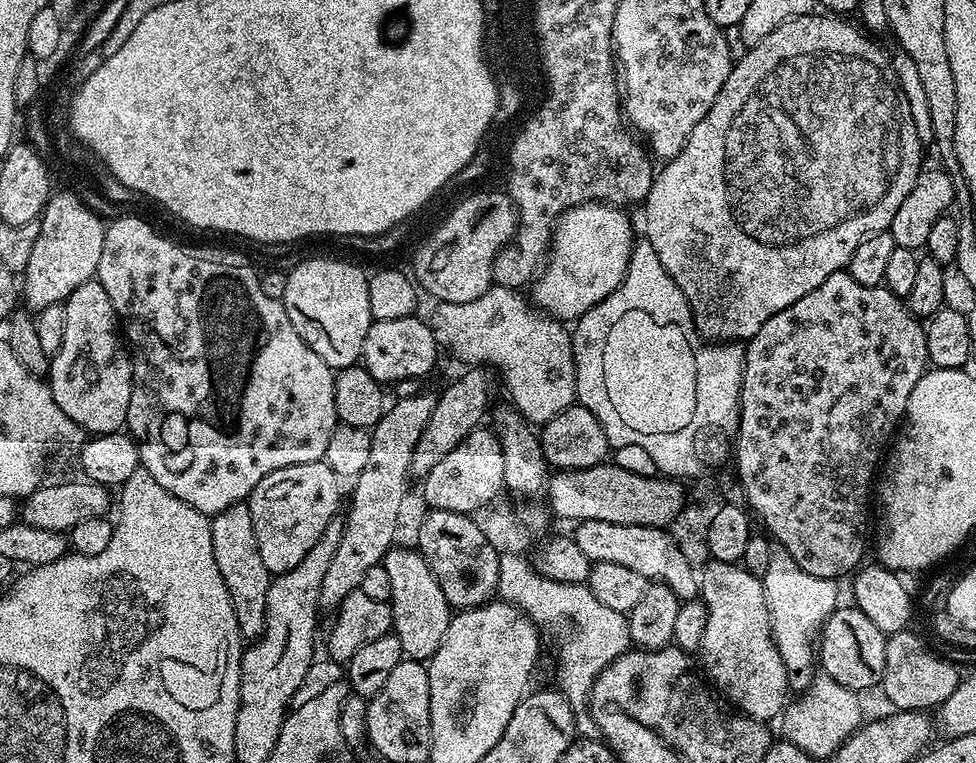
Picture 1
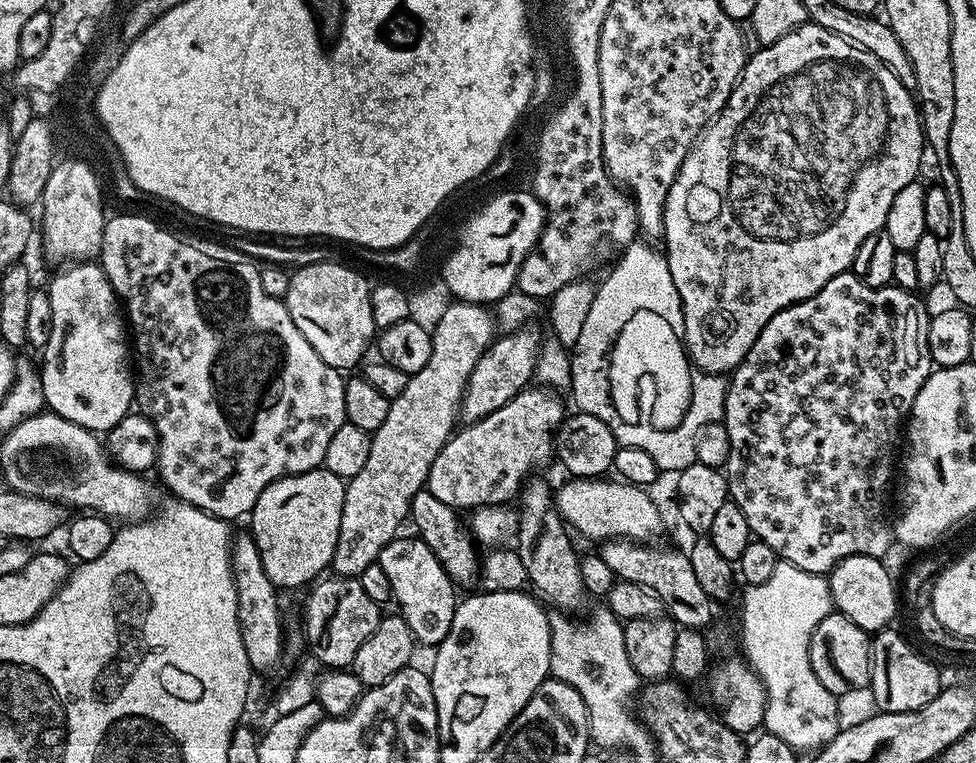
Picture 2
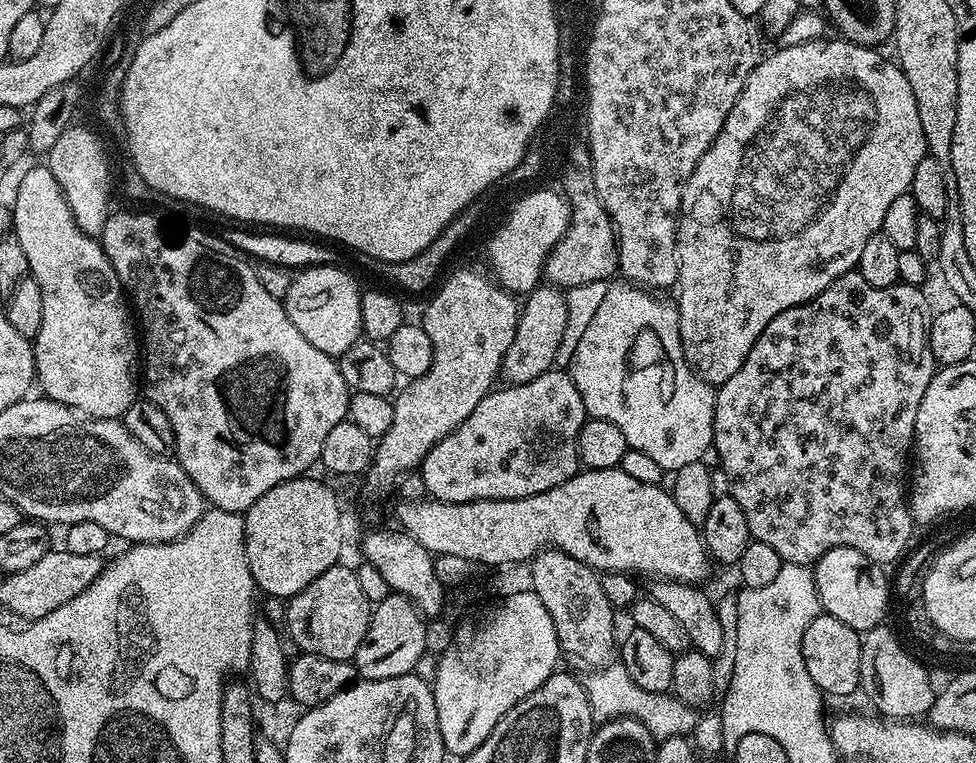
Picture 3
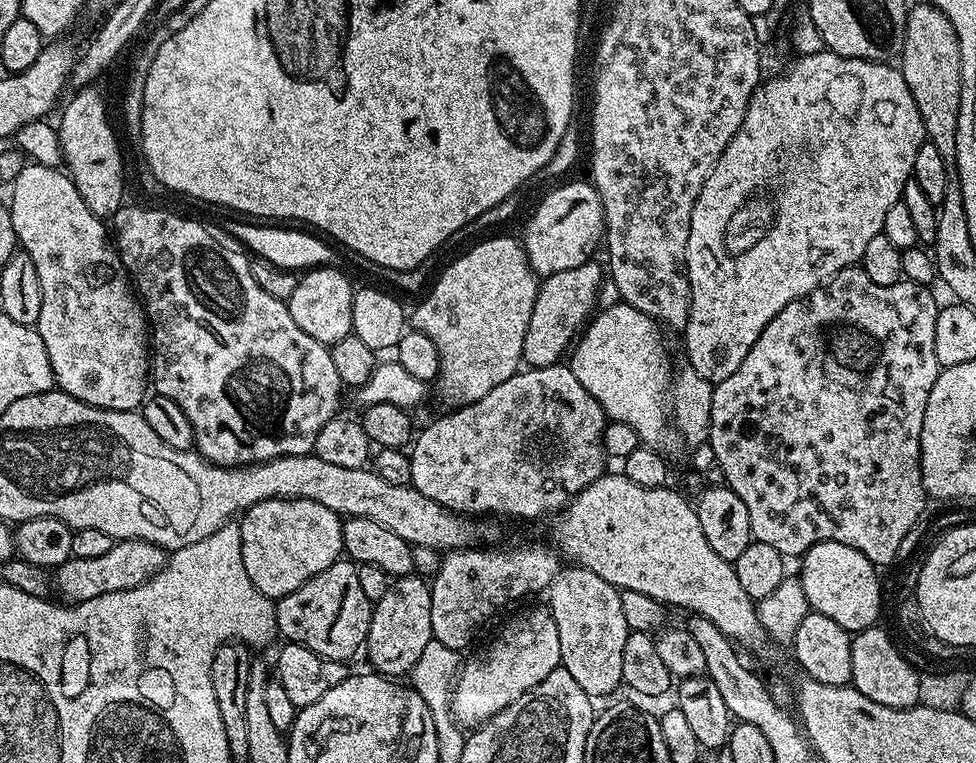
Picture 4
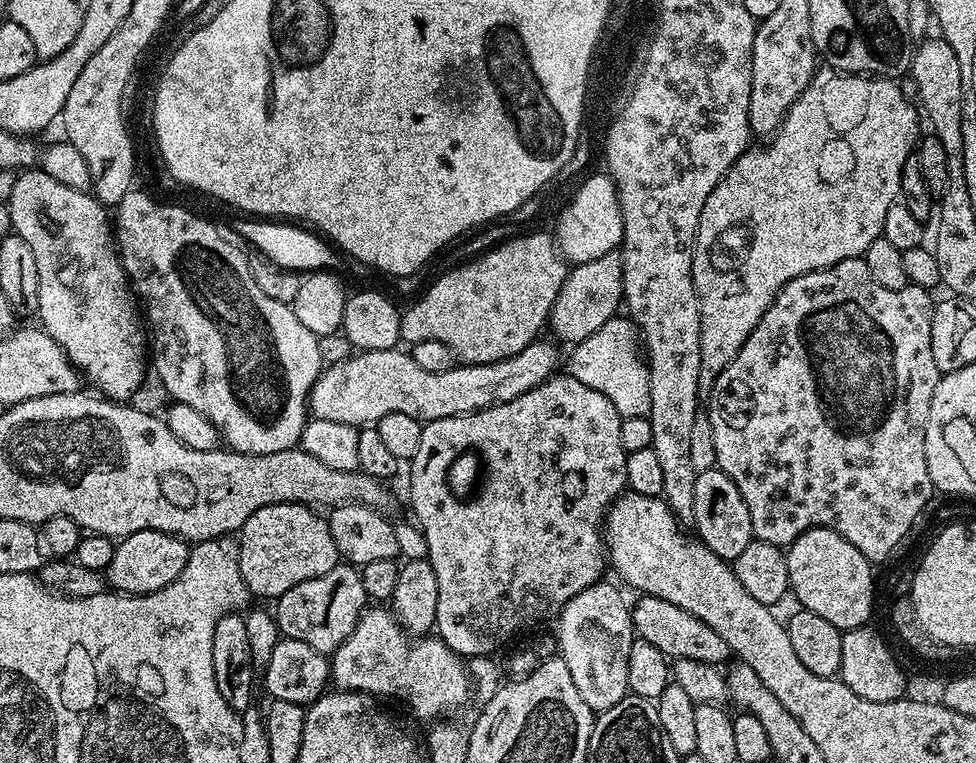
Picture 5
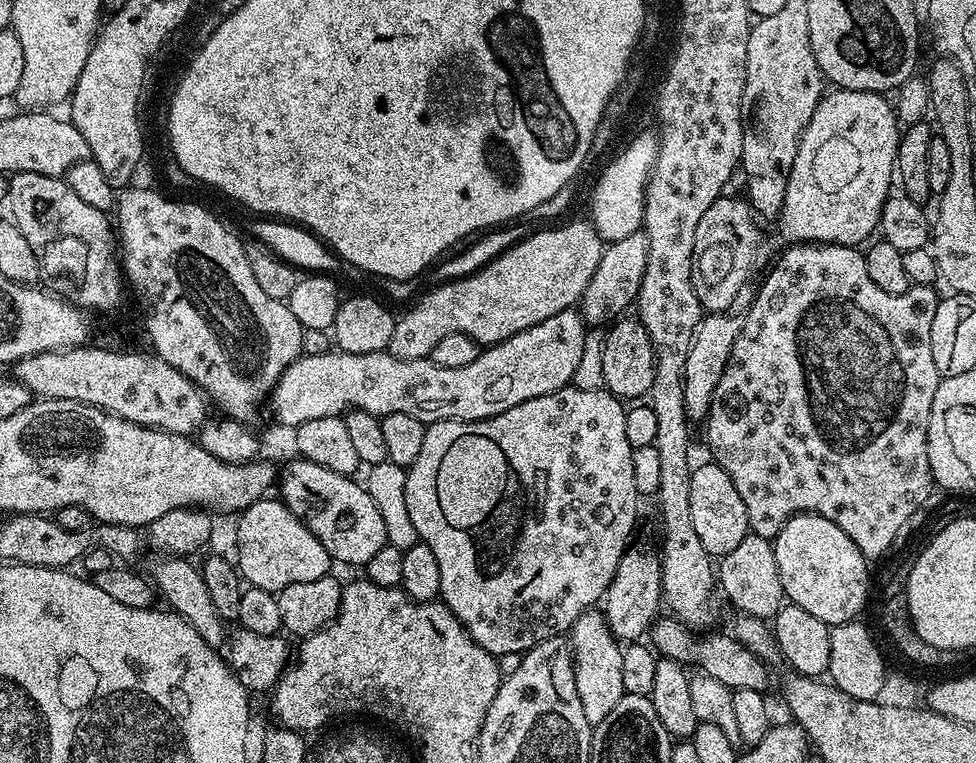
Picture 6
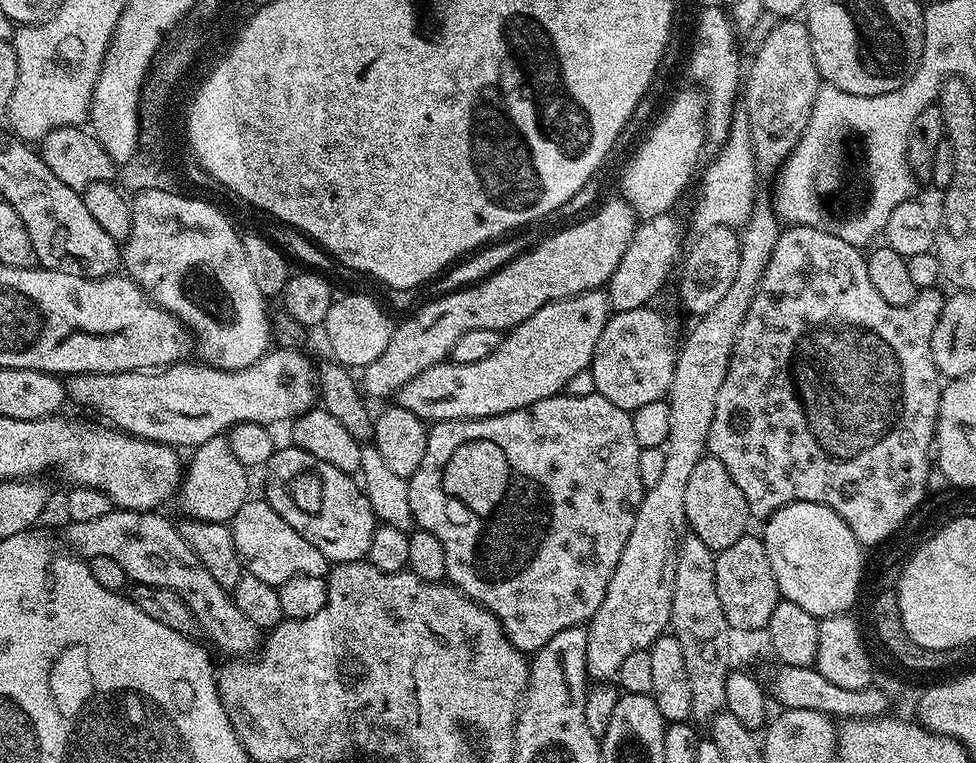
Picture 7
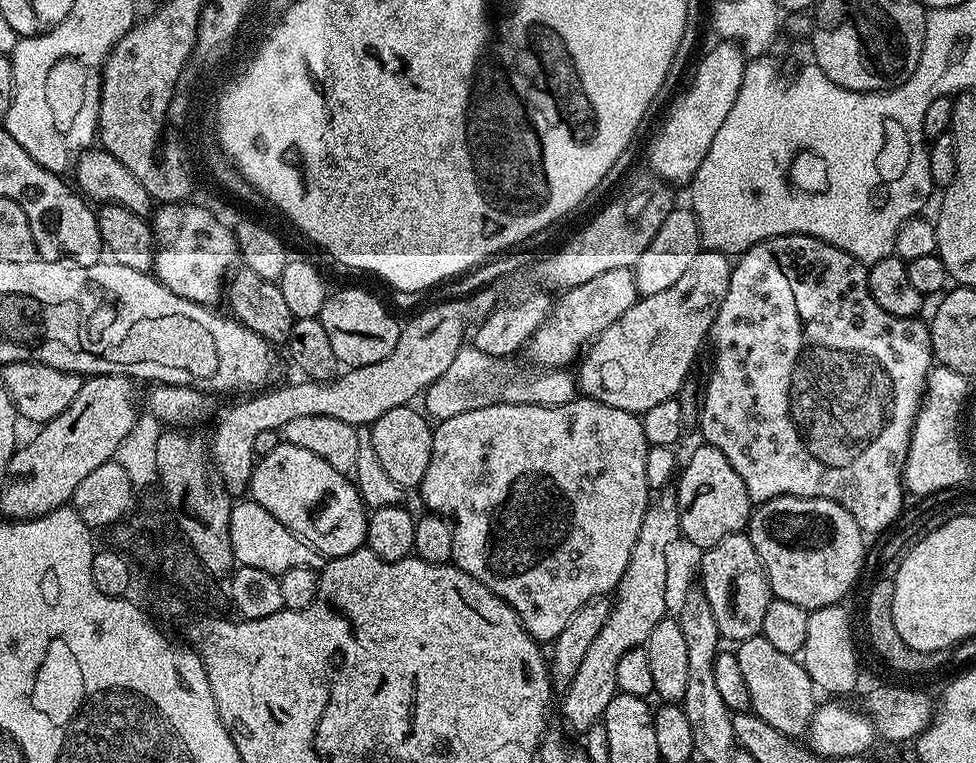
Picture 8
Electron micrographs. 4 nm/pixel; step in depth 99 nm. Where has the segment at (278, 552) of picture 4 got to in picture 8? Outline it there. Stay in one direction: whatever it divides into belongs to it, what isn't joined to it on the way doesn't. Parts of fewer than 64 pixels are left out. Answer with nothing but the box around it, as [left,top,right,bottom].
[230,498,326,576]

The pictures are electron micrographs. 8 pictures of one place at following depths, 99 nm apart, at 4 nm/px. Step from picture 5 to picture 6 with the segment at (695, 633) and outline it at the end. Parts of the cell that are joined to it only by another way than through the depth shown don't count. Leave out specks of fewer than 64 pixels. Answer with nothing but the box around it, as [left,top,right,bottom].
[650,618,769,693]

